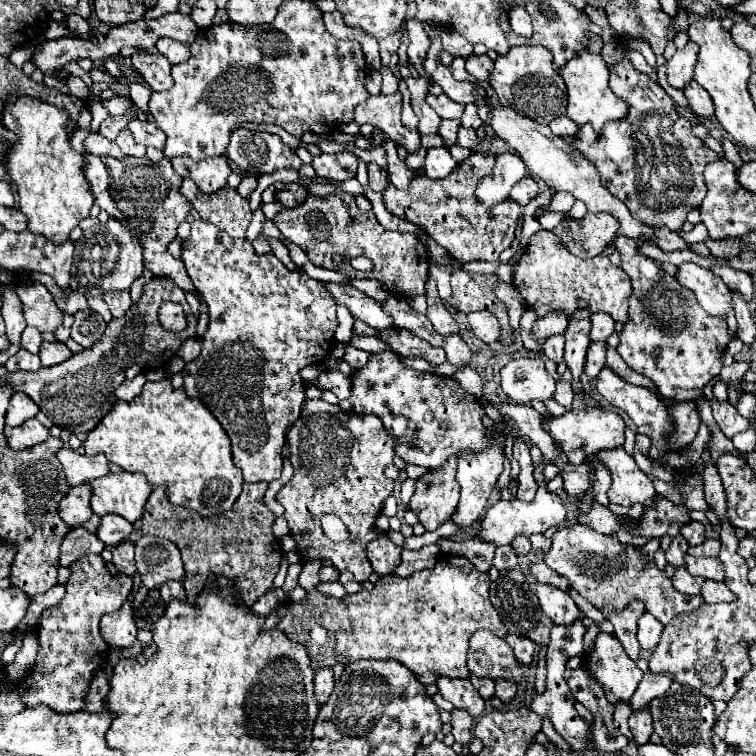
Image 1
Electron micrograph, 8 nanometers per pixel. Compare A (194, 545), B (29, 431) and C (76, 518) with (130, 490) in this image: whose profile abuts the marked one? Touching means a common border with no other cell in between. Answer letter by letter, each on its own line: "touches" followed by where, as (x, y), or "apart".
A: touches (145, 502)
B: apart
C: touches (91, 497)

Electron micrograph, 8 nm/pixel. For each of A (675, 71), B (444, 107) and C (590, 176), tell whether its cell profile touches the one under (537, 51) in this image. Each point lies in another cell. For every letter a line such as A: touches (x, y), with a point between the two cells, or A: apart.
A: apart
B: apart
C: touches (524, 115)

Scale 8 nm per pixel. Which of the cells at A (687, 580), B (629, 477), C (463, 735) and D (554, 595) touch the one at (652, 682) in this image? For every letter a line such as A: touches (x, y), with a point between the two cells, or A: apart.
A: apart
B: apart
C: apart
D: apart

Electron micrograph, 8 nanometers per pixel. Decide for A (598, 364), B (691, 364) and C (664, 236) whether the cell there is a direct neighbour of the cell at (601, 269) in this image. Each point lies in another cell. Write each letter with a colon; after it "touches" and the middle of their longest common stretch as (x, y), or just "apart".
A: apart
B: touches (631, 292)
C: apart

